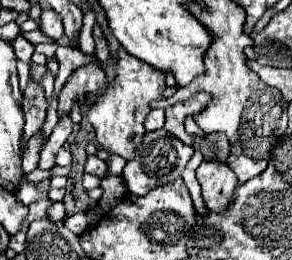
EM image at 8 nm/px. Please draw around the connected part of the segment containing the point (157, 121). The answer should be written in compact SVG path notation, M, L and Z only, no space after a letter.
M157 108L157 110L151 110L149 112L149 118L145 120L145 128L151 132L151 130L161 130L165 124L165 110Z

